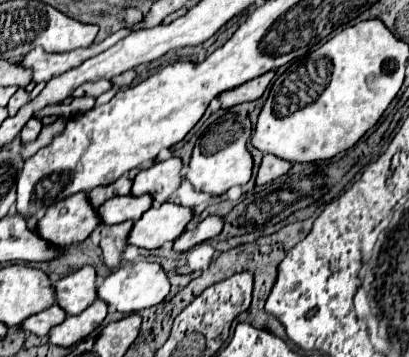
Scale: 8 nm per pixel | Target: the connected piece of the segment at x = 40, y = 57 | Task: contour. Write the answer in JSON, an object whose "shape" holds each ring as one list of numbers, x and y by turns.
{"shape":[[123,28,112,33,99,44,93,44,86,49,74,49,74,51,68,51,68,53,52,53,50,55,50,53,44,53,42,47,36,47,22,57,20,67,30,67,32,69,32,81,34,83,48,83,48,79,52,79,54,75,62,75,64,71,68,71,72,67,78,67,88,57,94,57,94,55,105,51,133,32,134,30]]}

